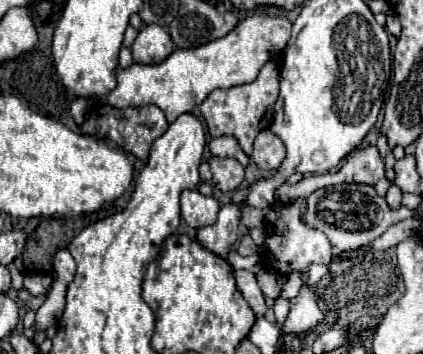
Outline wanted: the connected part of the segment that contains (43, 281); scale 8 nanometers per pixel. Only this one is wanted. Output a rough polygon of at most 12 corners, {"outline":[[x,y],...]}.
{"outline":[[42,273],[24,277],[24,289],[32,295],[46,295],[52,277]]}

